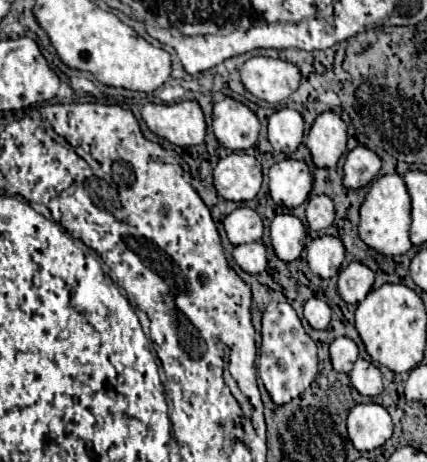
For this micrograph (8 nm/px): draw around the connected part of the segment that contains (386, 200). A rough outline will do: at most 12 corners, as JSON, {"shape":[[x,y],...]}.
{"shape":[[401,175],[373,181],[359,239],[379,255],[411,249],[411,201]]}

